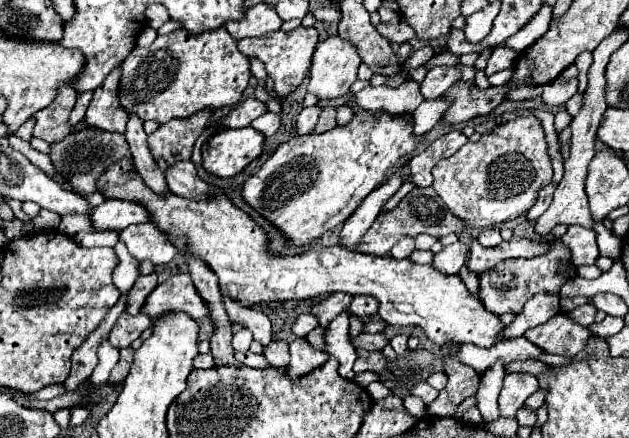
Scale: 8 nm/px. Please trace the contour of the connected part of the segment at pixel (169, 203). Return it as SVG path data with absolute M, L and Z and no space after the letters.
M122 160L114 164L106 174L100 178L100 192L106 198L120 198L120 200L138 200L146 208L150 208L152 222L158 224L160 230L164 230L172 242L176 242L180 252L194 252L206 264L218 274L220 278L220 290L230 296L232 300L238 300L242 306L254 306L268 300L304 300L304 298L316 298L322 294L334 294L334 292L346 292L352 296L374 296L380 302L380 318L386 324L396 326L418 326L426 332L426 336L436 342L438 346L444 344L460 344L460 342L472 342L476 346L494 346L500 340L500 334L504 330L504 324L496 314L486 310L478 298L474 298L458 274L448 276L438 270L434 270L430 264L414 264L410 258L398 260L392 256L372 256L362 254L356 250L348 250L344 246L328 246L318 250L308 250L294 256L280 256L270 250L270 236L264 232L250 214L230 204L226 196L216 196L204 202L186 200L176 194L168 194L166 198L160 198L154 194L140 176L128 176L132 170L132 164L128 160Z

